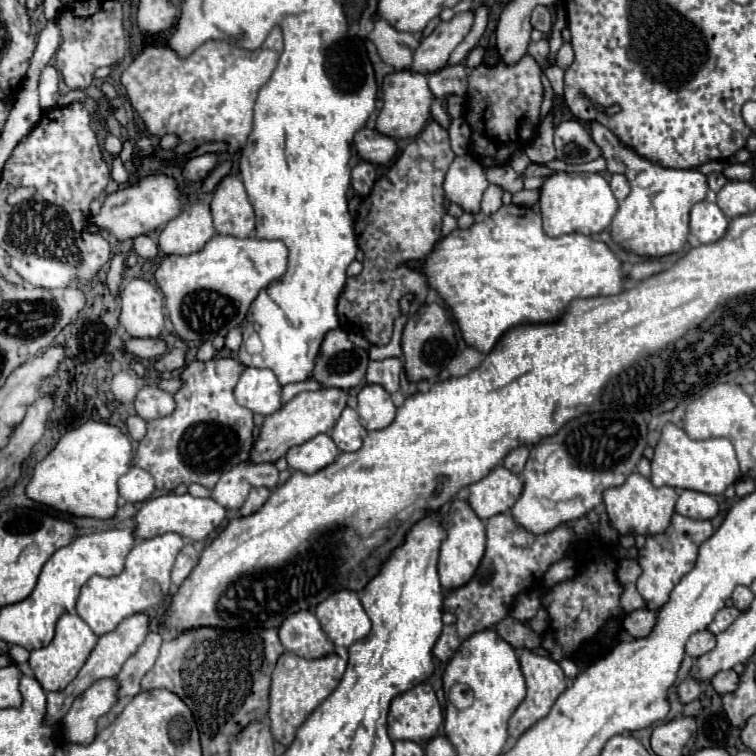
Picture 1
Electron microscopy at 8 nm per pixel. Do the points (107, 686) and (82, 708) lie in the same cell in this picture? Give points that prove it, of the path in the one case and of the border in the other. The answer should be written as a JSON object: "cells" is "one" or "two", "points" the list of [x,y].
{"cells":"one","points":[[103,700]]}

